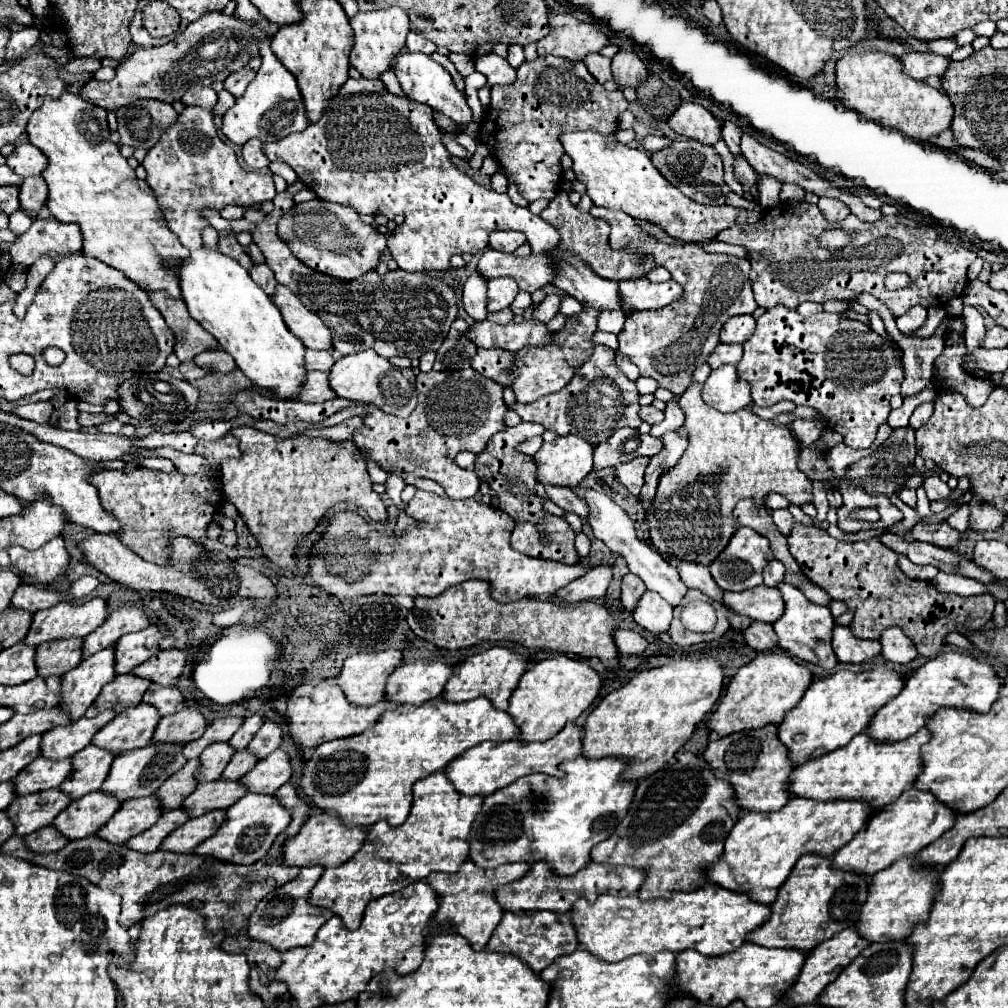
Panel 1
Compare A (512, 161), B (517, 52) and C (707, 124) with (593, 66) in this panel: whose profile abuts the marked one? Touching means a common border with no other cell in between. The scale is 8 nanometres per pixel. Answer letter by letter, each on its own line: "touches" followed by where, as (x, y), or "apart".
A: touches (596, 79)
B: apart
C: apart

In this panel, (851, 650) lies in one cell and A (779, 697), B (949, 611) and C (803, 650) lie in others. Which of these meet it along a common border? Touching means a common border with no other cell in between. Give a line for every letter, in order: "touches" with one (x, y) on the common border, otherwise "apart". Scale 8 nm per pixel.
A: apart
B: touches (861, 638)
C: touches (831, 644)

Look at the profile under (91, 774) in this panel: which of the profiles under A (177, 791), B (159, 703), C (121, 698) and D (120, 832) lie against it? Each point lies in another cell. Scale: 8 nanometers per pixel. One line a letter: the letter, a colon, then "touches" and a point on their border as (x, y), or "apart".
A: apart
B: apart
C: apart
D: apart

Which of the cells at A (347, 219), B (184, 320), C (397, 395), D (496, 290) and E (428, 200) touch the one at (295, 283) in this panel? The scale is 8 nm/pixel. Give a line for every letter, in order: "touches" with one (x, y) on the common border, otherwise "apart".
A: touches (304, 263)
B: apart
C: touches (368, 349)
D: apart
E: touches (405, 270)

